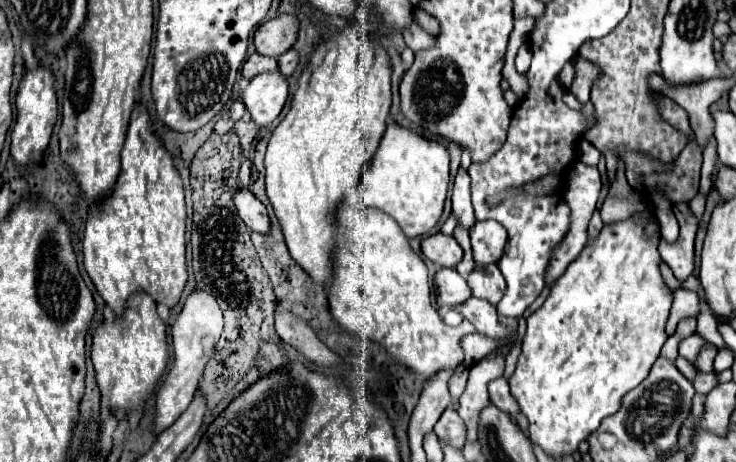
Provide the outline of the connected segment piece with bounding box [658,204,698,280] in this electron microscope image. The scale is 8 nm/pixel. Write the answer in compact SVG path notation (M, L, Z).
M688 204L674 206L674 214L680 224L678 242L668 244L668 242L660 240L658 252L660 252L662 260L672 268L674 276L678 280L686 280L694 270L694 236L696 236L698 224L696 224L696 218L690 212Z

